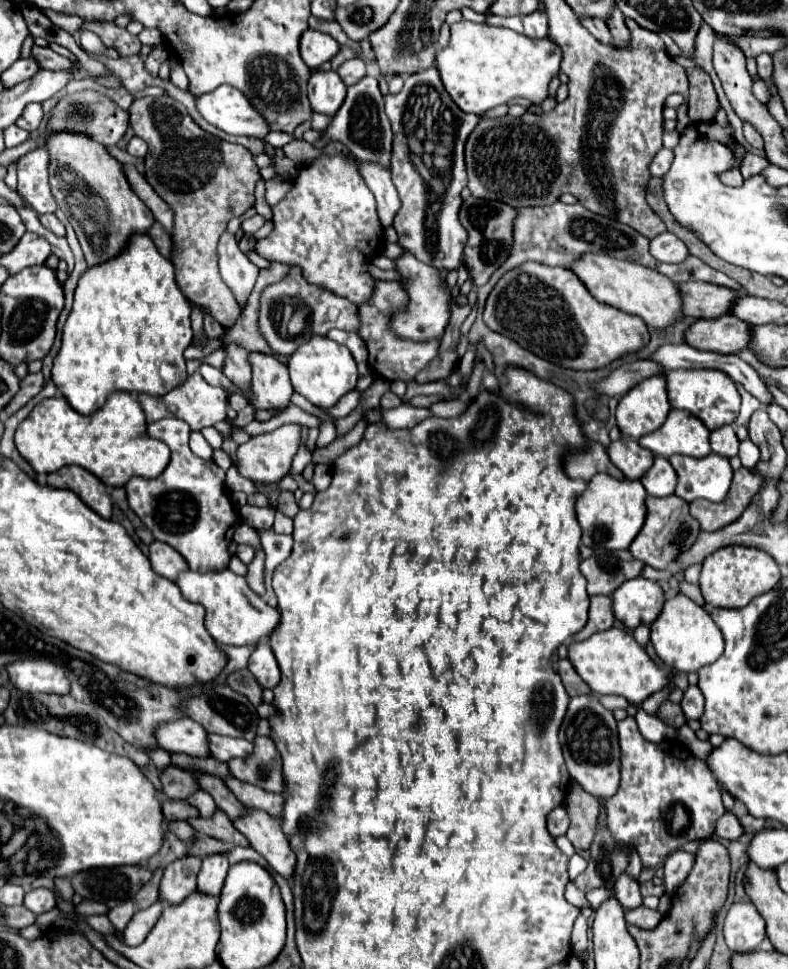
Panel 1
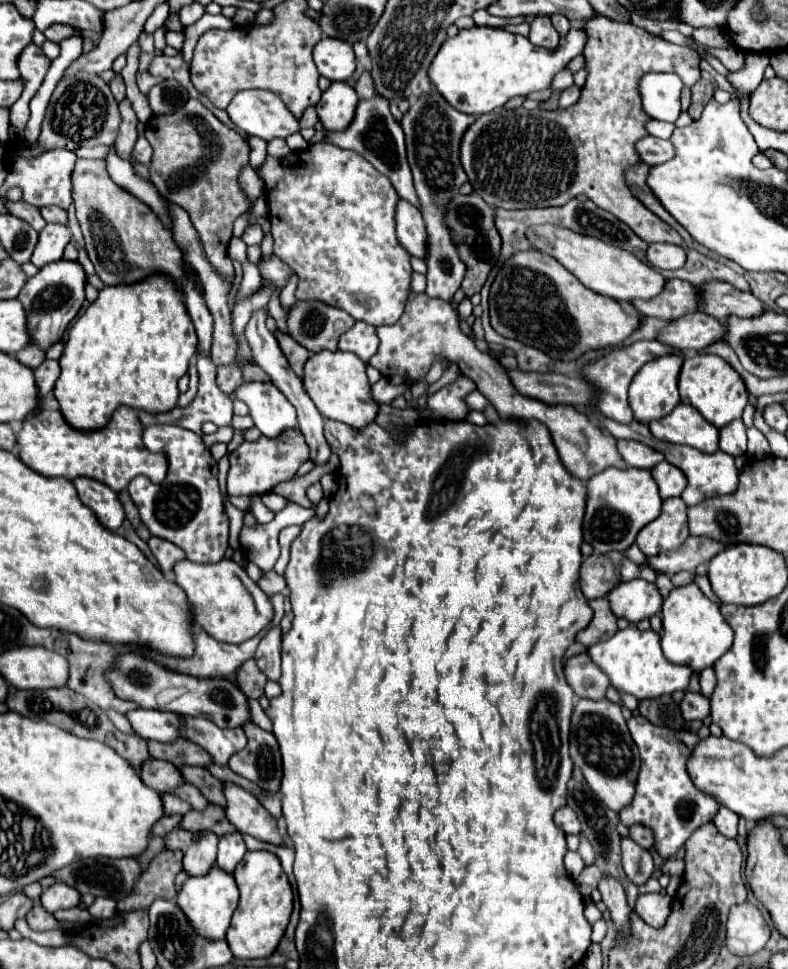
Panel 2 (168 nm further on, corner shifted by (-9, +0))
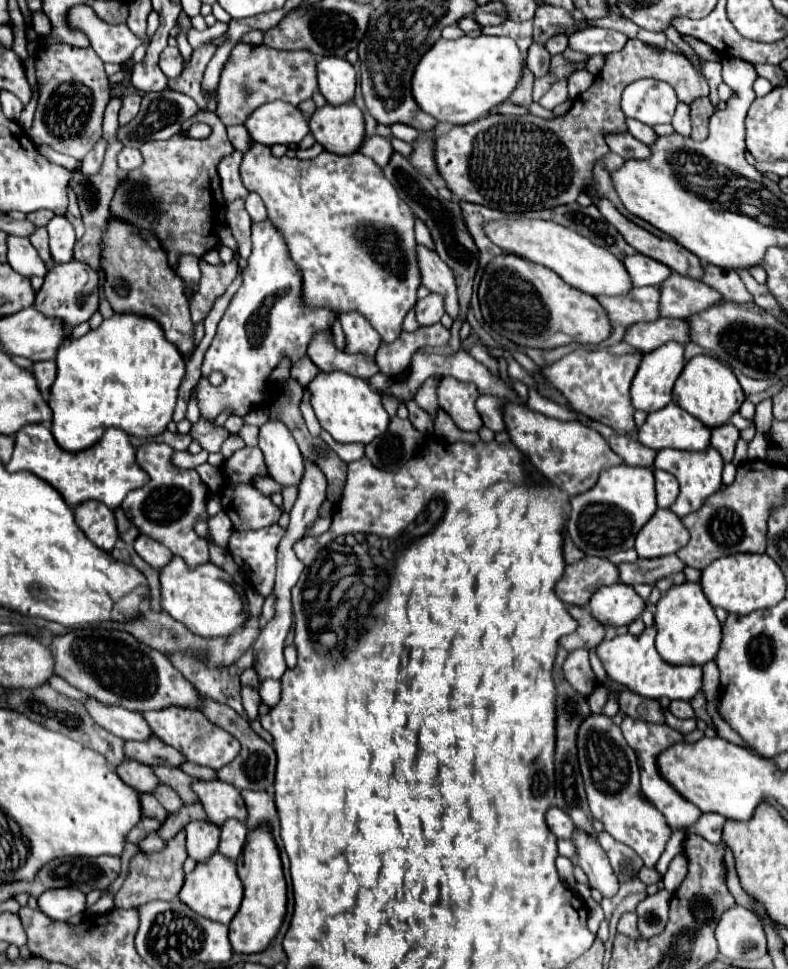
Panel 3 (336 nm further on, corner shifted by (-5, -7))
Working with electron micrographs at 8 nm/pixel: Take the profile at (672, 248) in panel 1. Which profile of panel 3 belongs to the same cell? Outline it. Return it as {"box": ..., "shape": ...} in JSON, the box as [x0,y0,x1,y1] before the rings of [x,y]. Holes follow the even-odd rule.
{"box":[624,254,672,286],"shape":[[[634,254],[624,258],[624,266],[634,282],[634,286],[660,286],[672,270],[662,266],[662,262],[654,262],[654,258],[646,258],[644,254]]]}

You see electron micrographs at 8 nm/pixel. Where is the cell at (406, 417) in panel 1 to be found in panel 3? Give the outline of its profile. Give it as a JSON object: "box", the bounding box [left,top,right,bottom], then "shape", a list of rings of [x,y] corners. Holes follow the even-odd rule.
{"box":[438,378,482,430],"shape":[[[442,378],[438,384],[438,404],[444,408],[458,428],[478,430],[482,426],[480,414],[474,408],[478,390],[470,382],[458,382],[454,378]]]}

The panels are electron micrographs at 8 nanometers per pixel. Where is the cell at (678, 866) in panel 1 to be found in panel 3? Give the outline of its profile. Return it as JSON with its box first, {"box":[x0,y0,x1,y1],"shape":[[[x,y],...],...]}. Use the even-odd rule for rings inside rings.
{"box":[638,868,662,884],"shape":[[[642,868],[640,870],[640,874],[638,874],[638,878],[644,882],[644,884],[658,884],[660,880],[662,880],[662,874],[656,870],[656,868]]]}

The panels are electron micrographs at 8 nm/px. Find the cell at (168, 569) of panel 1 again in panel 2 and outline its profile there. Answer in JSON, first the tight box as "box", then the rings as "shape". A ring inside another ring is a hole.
{"box":[148,537,184,575],"shape":[[[150,537],[148,539],[148,547],[152,551],[152,555],[156,557],[156,561],[160,563],[162,571],[166,575],[170,575],[172,567],[176,561],[184,559],[184,551],[180,551],[180,547],[176,547],[174,543],[166,541],[166,539],[160,539],[160,537]]]}

